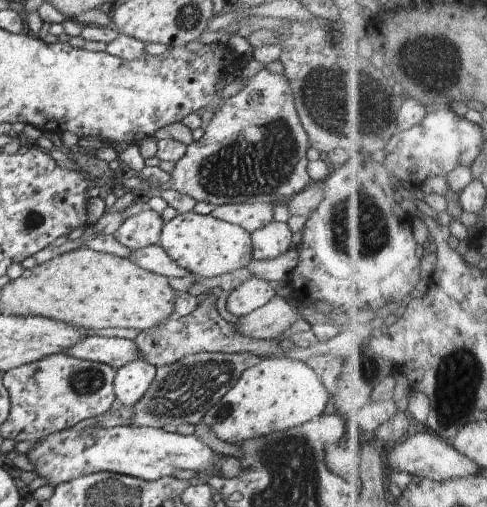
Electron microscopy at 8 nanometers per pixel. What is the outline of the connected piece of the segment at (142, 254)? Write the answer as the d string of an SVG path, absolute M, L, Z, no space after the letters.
M160 244L144 247L144 249L134 249L128 259L134 265L138 265L140 269L146 269L150 273L156 273L166 278L183 278L190 275L186 269L182 269L178 263L174 263L166 255L166 251L160 247Z

